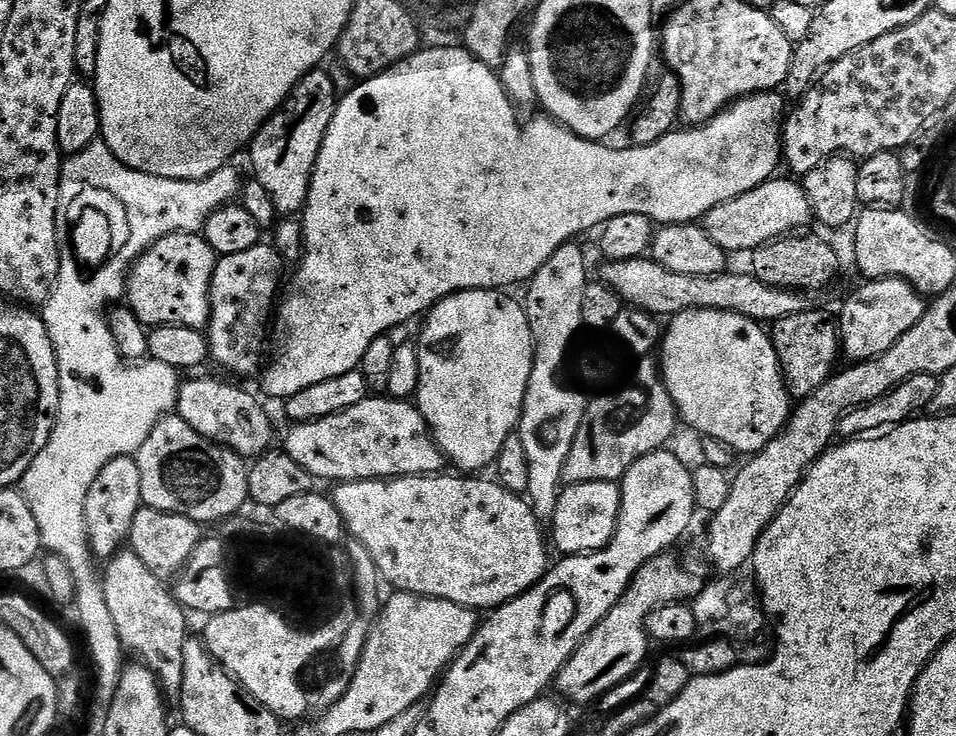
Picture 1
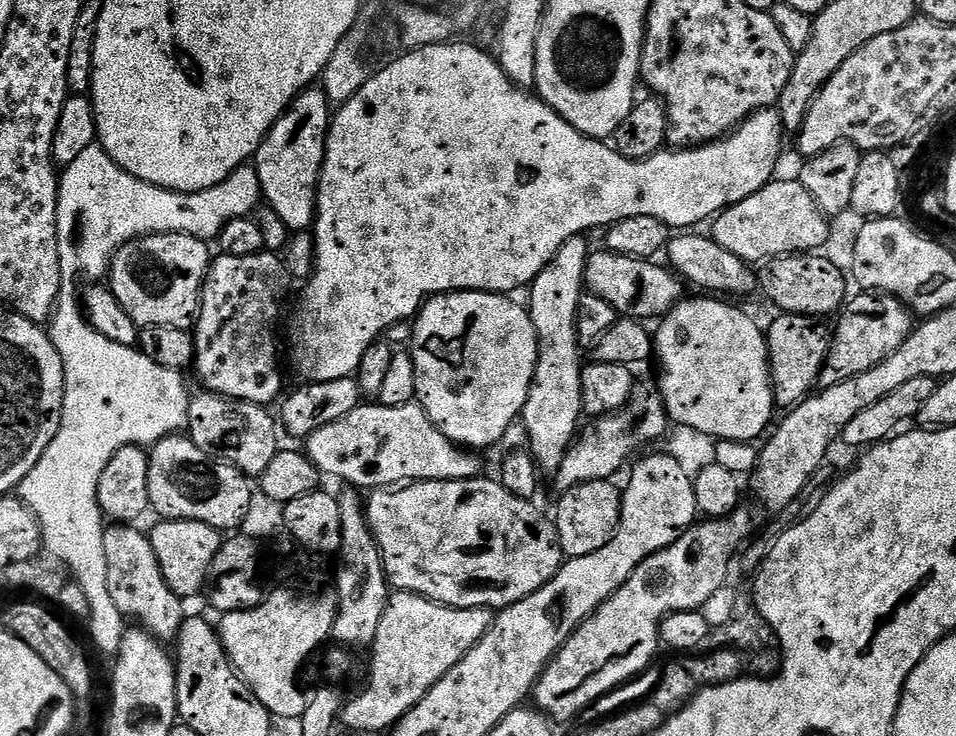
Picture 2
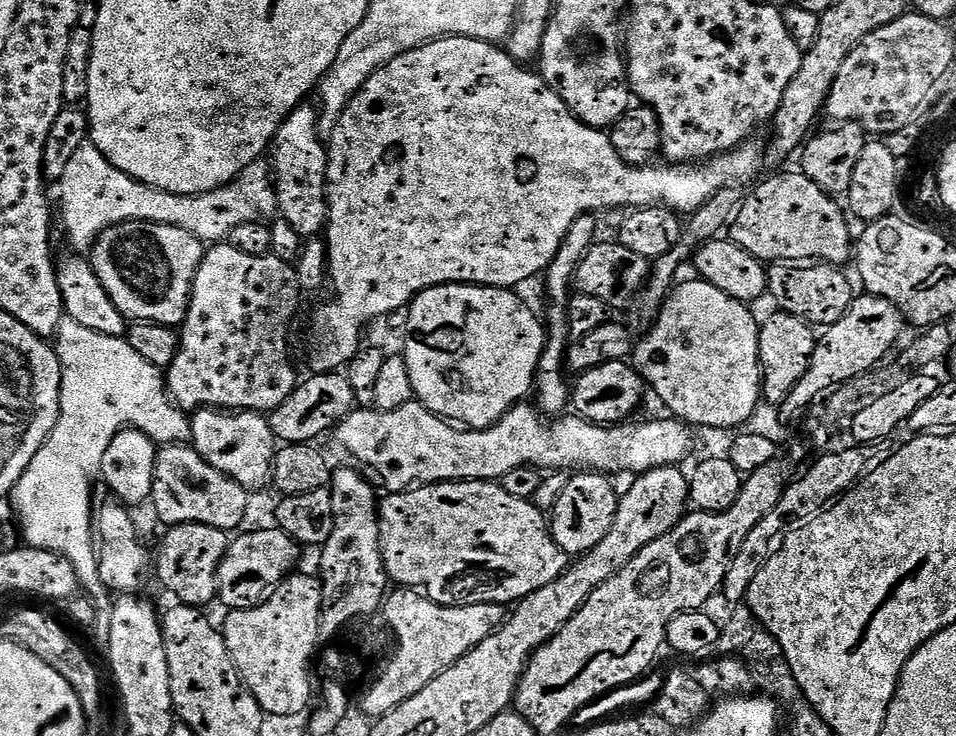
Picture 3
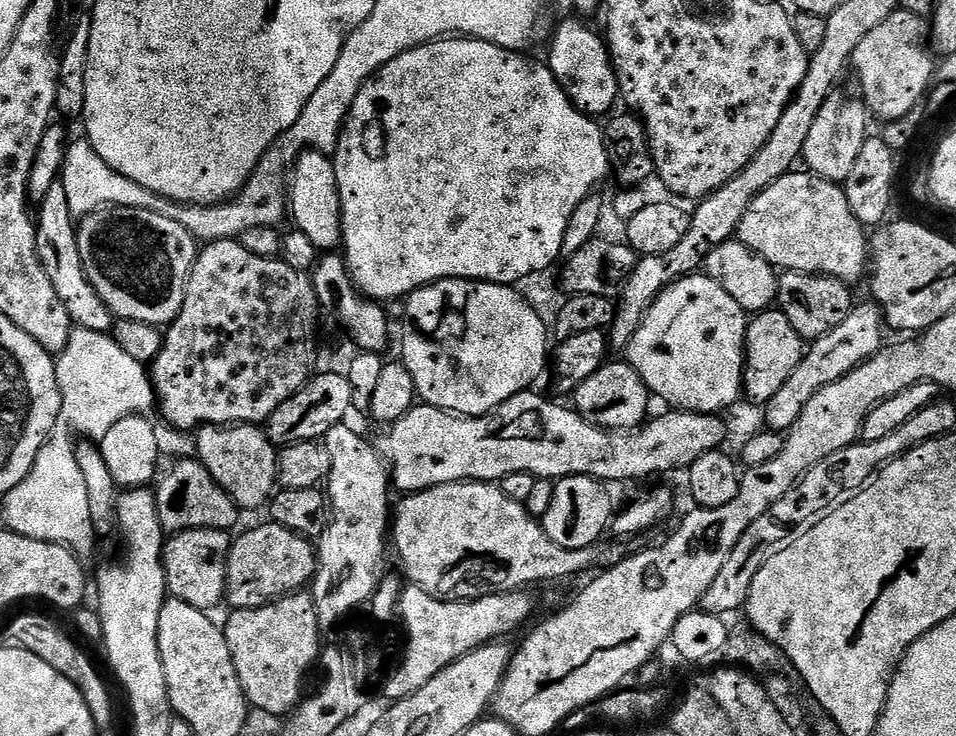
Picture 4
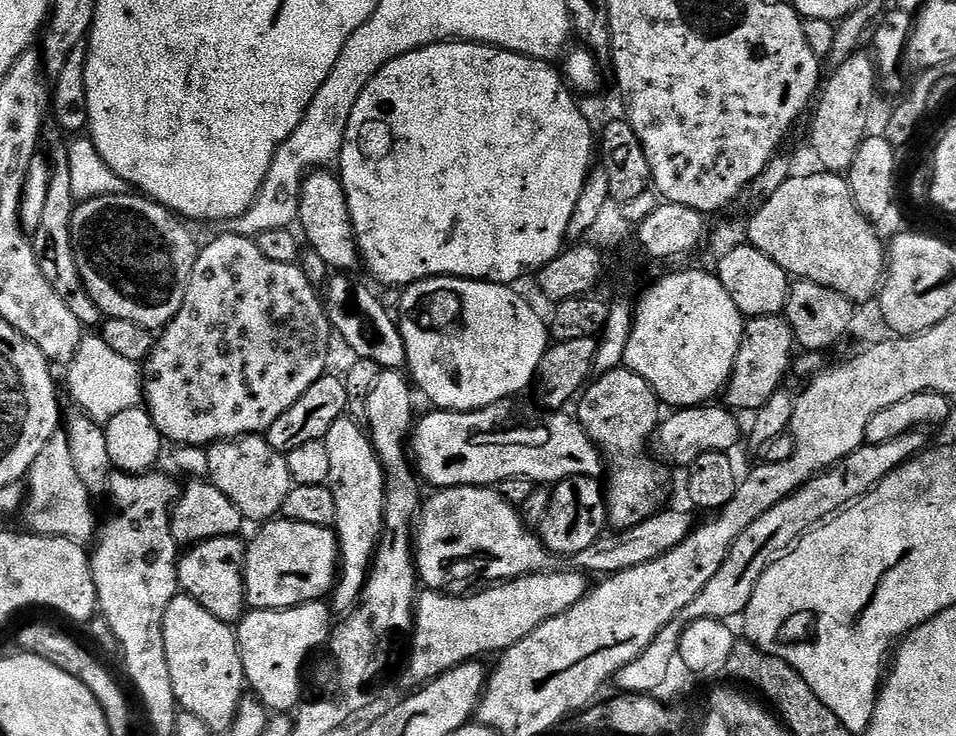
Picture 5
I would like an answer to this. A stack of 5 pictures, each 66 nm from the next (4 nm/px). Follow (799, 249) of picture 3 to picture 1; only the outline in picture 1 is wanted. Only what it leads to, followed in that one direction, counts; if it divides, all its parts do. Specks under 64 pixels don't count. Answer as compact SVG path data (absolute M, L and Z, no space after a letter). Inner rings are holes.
M780 179L767 180L762 186L730 202L714 206L702 217L702 227L708 231L710 238L714 238L714 242L718 242L718 246L722 246L729 254L748 254L761 248L763 244L770 244L773 240L789 235L793 230L807 229L804 227L814 220L808 196L795 179Z

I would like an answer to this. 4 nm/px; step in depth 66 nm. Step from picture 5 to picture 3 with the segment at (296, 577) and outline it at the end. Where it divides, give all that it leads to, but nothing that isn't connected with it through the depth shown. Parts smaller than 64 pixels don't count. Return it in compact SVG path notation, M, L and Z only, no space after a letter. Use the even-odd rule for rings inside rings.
M269 526L260 528L257 532L241 531L240 537L233 539L228 546L228 553L222 558L220 570L216 575L216 587L218 589L219 603L225 604L228 610L246 610L256 608L259 604L264 604L272 595L274 589L283 584L289 576L297 571L296 563L300 560L301 545L297 544L283 532L280 528Z

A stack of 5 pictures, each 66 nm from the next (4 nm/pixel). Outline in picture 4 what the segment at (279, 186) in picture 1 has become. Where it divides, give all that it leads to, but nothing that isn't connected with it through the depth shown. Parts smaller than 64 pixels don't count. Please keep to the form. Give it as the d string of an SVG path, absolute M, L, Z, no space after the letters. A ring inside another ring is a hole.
M311 150L303 152L290 169L287 207L290 209L290 220L293 220L295 231L306 234L310 242L321 253L328 254L341 247L342 202L338 194L336 166L331 155Z

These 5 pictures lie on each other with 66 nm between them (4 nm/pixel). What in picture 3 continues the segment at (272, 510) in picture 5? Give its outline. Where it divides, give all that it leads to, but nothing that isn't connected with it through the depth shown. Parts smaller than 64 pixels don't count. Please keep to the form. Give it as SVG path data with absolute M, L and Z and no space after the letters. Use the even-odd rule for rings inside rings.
M202 408L191 413L192 443L203 460L210 462L214 470L222 470L243 488L269 487L272 484L272 463L276 457L278 441L268 424L268 416L259 412L237 412Z

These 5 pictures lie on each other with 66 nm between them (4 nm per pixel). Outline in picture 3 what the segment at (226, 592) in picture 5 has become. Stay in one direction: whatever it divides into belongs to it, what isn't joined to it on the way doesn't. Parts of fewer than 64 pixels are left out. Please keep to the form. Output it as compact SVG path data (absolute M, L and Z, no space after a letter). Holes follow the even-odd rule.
M178 524L165 532L168 533L160 544L160 557L154 560L154 572L160 575L161 582L177 596L175 599L179 603L203 609L204 604L217 599L216 575L222 558L228 553L229 533L201 524Z

